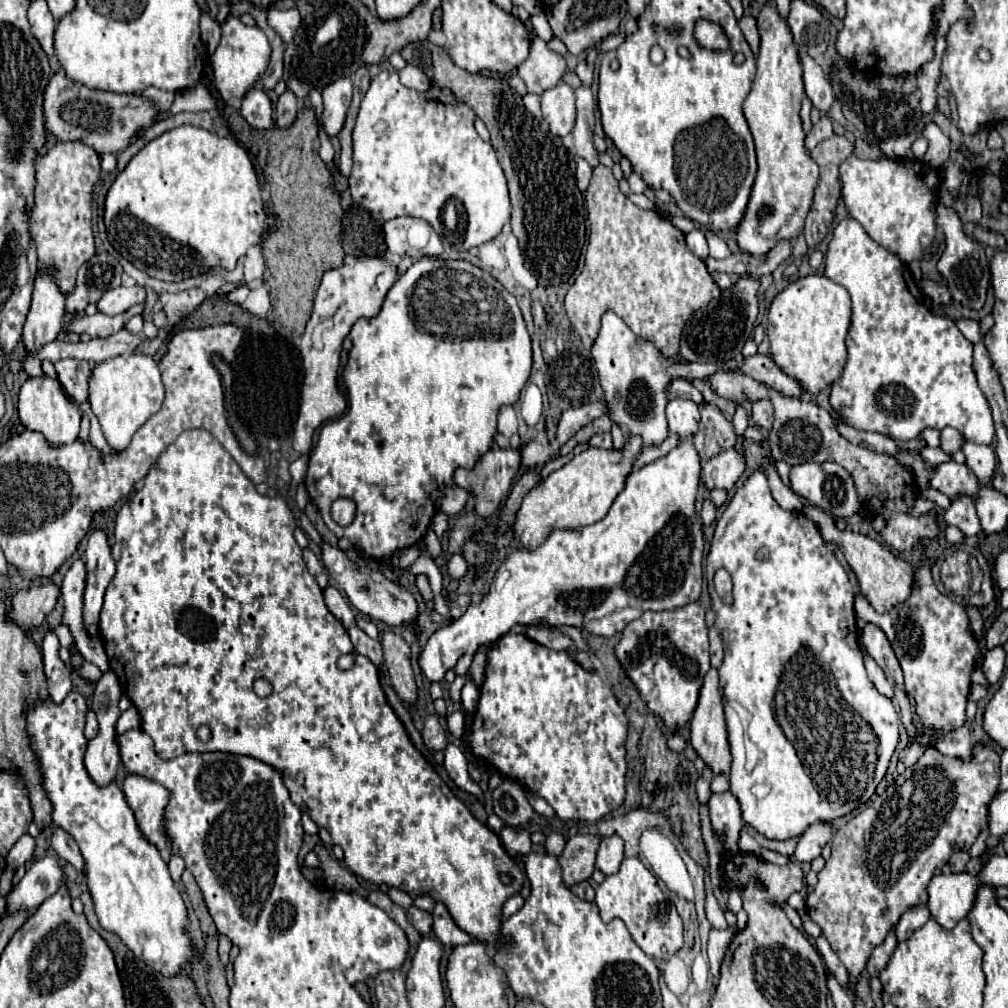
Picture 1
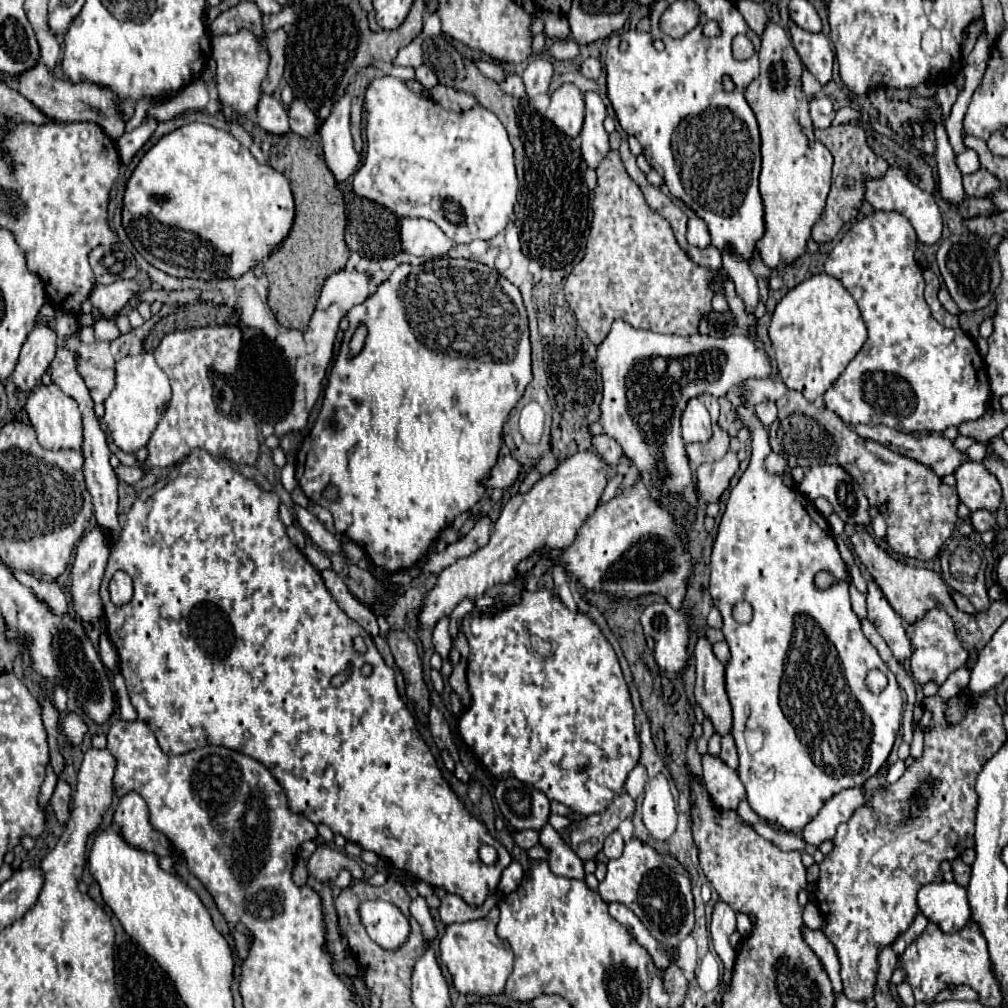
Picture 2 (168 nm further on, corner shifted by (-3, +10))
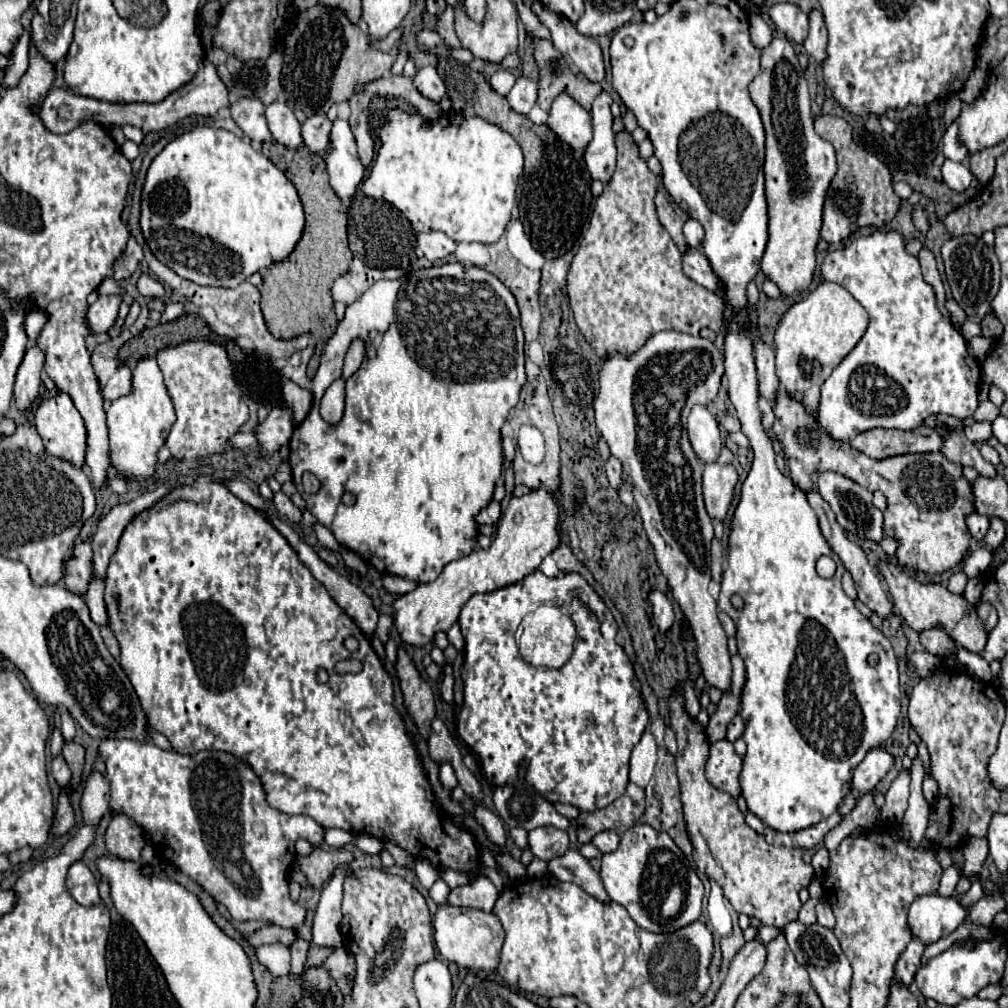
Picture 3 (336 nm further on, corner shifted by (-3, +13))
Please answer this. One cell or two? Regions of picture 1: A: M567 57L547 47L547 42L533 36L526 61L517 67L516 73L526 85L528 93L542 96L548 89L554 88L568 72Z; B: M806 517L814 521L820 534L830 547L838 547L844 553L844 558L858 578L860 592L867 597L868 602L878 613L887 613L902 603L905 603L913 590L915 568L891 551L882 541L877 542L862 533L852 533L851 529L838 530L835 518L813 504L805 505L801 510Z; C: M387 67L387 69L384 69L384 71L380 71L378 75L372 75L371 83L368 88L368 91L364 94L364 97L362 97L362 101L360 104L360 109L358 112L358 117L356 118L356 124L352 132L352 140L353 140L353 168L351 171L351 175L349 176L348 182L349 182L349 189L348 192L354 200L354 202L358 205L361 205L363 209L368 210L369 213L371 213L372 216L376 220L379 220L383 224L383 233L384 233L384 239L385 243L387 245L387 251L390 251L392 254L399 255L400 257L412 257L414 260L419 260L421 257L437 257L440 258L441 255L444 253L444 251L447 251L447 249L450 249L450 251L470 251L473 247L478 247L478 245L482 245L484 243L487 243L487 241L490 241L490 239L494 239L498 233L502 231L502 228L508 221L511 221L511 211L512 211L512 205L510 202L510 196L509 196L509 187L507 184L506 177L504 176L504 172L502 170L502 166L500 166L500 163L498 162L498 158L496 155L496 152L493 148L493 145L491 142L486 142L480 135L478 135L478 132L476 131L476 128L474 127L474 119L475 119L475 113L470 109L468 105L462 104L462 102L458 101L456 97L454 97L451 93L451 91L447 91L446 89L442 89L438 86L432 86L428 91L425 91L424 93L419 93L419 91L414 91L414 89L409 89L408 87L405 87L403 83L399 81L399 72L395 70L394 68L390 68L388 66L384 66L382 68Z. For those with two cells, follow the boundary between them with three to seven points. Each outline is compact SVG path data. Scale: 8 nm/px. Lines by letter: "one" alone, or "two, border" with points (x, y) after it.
A: one
B: one
C: two, border (382, 223), (385, 220), (402, 215), (422, 218), (439, 237), (444, 250)

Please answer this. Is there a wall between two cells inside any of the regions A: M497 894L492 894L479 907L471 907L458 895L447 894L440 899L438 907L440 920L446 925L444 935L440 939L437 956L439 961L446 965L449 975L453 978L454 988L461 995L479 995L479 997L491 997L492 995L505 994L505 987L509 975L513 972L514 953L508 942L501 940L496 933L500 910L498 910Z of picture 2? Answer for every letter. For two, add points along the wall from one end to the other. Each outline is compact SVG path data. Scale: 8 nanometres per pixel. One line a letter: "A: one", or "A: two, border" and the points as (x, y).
A: two, border (495, 906), (480, 918), (465, 922), (452, 922), (446, 926)

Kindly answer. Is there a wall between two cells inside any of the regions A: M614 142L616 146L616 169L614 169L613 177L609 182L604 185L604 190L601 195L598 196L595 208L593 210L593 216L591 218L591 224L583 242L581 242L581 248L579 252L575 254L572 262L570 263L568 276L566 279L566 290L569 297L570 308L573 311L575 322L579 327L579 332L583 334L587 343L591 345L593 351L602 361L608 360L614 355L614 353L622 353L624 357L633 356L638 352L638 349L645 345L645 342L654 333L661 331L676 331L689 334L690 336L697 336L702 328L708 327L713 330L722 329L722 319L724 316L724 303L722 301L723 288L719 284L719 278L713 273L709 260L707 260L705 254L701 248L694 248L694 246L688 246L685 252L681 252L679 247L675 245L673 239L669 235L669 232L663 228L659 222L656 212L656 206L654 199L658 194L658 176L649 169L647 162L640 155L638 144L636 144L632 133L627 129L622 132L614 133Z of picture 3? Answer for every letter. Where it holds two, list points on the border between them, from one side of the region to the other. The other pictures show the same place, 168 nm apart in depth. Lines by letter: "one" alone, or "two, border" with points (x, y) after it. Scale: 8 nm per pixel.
A: two, border (682, 252), (682, 271), (702, 286), (721, 295)

